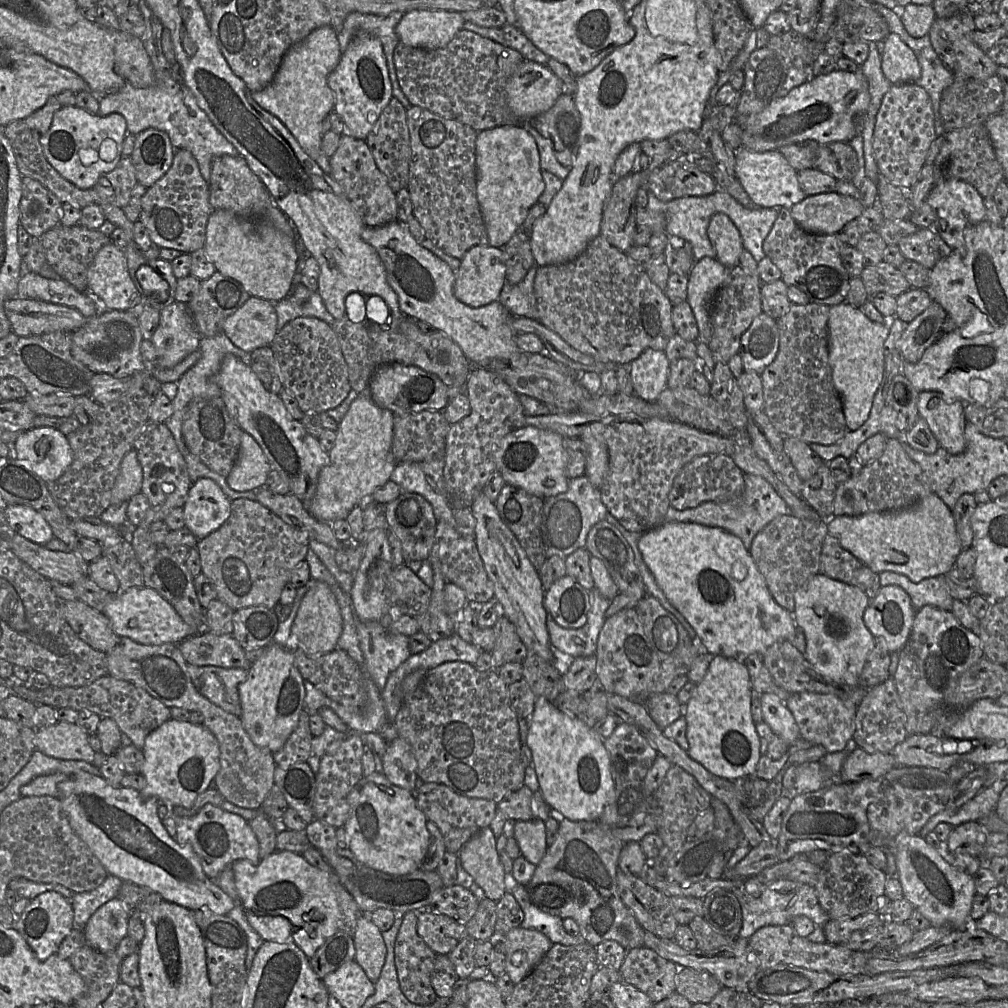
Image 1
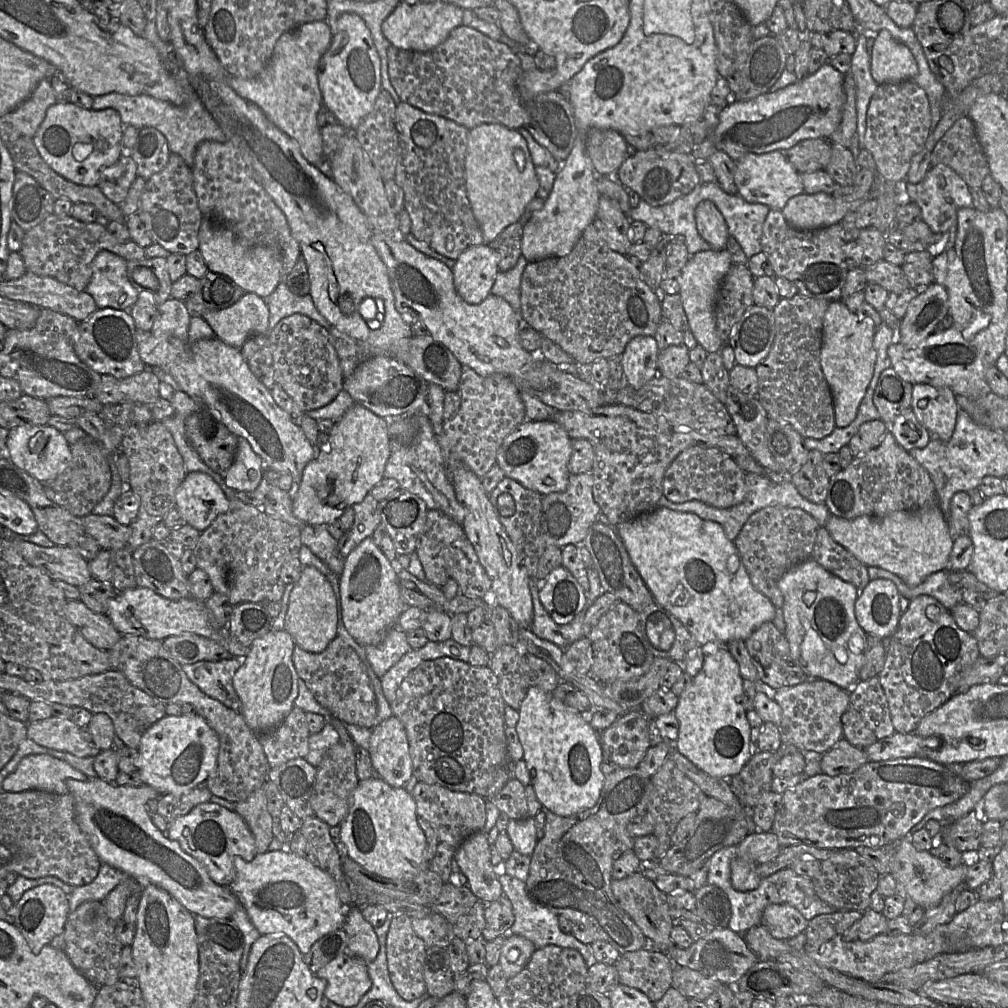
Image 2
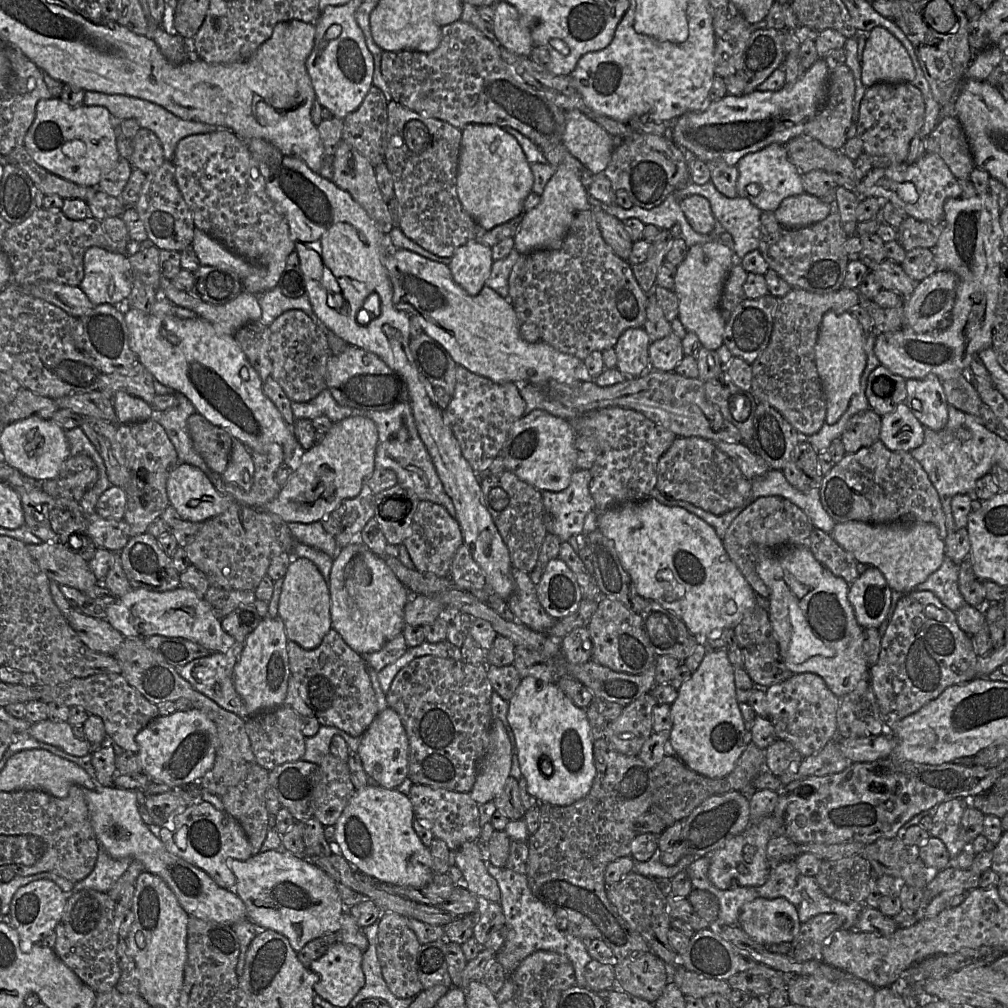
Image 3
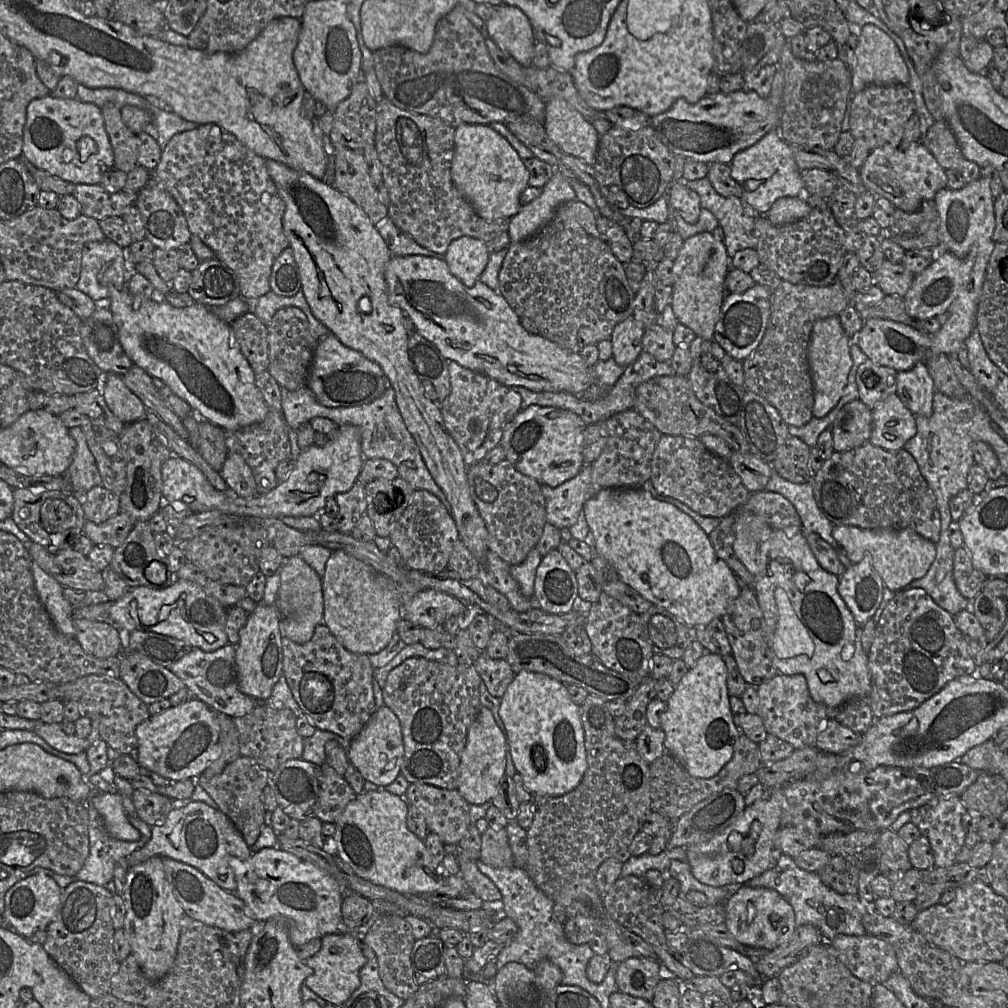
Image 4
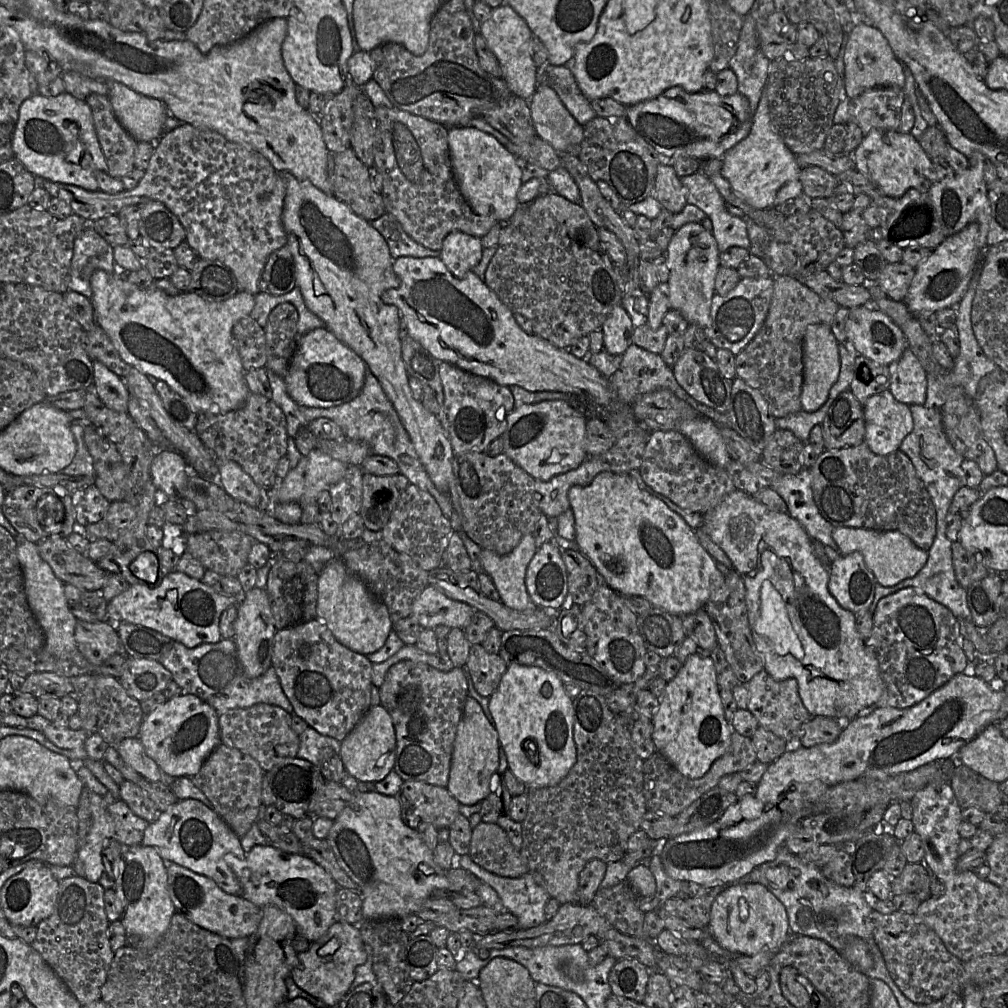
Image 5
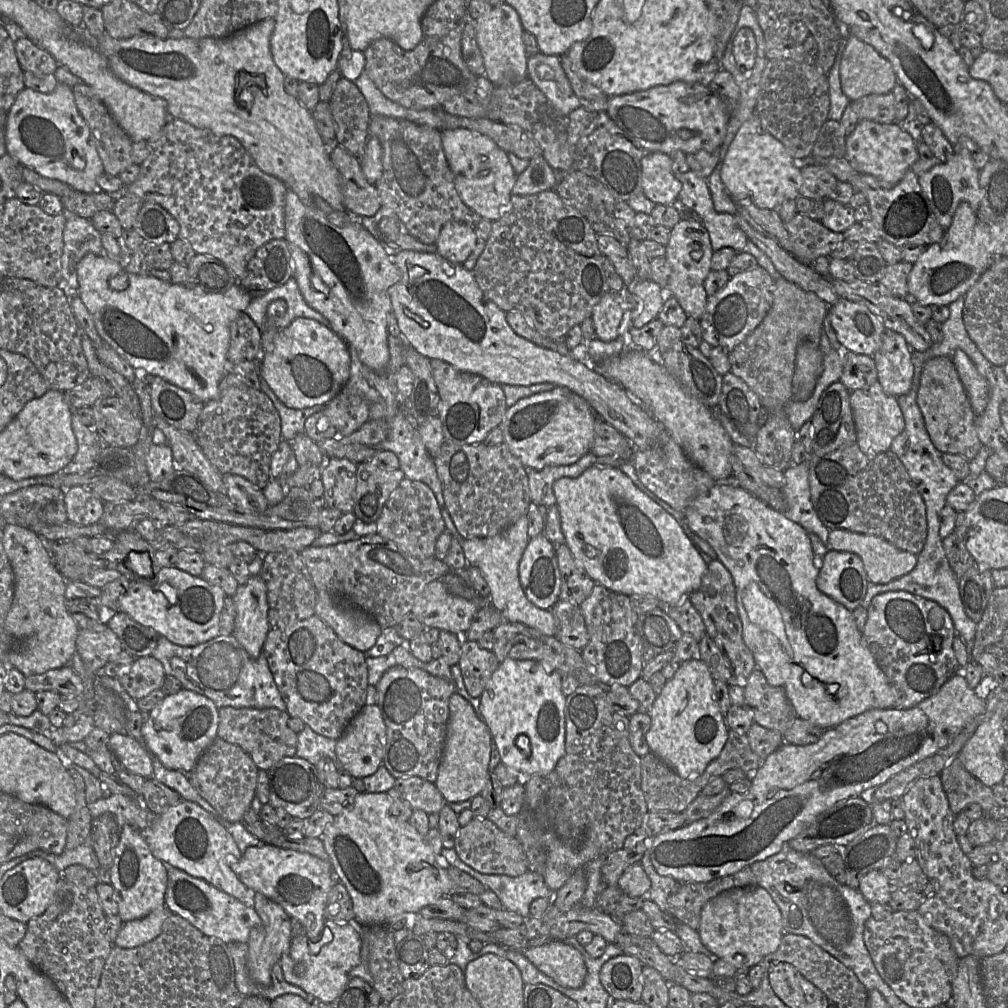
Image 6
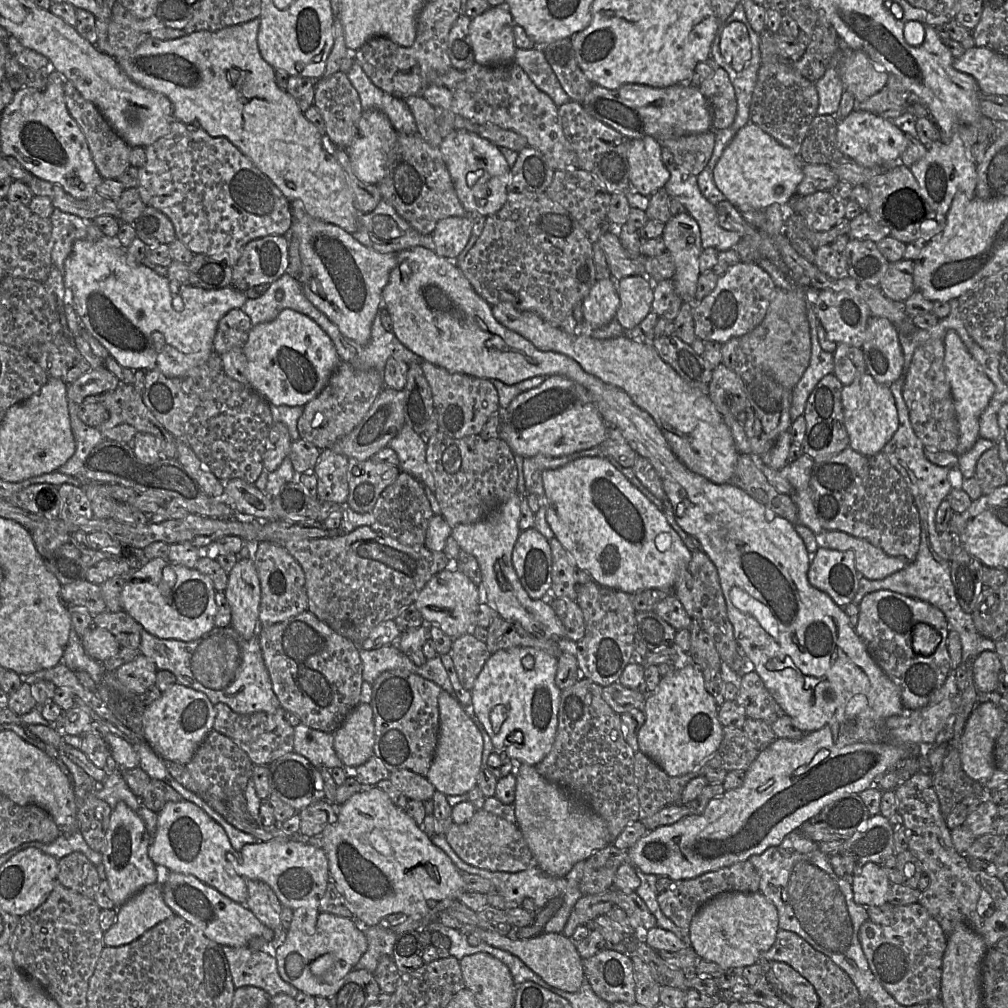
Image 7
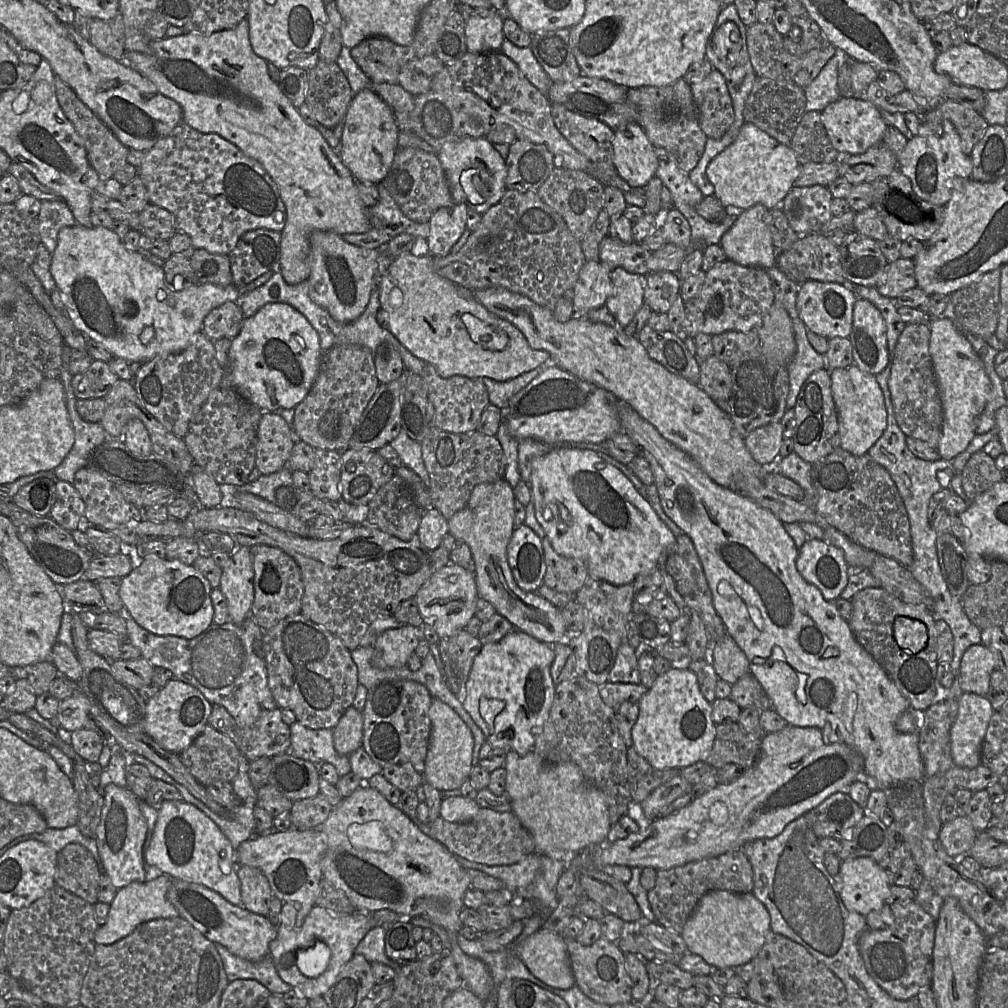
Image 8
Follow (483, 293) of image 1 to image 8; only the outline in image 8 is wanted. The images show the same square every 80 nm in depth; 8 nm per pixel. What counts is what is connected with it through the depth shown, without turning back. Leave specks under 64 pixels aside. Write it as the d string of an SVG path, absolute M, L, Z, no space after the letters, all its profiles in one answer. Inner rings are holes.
M454 203L450 207L442 207L433 213L429 224L429 235L426 239L428 252L432 256L446 256L467 229L467 211L465 204Z

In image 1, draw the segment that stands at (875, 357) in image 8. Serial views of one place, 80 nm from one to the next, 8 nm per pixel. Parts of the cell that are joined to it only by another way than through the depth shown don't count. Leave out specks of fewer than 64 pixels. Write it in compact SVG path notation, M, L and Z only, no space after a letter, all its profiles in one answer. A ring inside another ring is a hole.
M921 391L918 395L918 412L930 430L951 454L965 450L965 403L938 391Z

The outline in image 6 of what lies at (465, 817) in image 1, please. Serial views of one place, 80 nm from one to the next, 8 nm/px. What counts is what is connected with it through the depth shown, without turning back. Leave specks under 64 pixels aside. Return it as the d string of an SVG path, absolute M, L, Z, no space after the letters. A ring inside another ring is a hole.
M417 776L397 778L395 787L410 802L414 809L423 810L427 814L438 814L447 804L433 782Z

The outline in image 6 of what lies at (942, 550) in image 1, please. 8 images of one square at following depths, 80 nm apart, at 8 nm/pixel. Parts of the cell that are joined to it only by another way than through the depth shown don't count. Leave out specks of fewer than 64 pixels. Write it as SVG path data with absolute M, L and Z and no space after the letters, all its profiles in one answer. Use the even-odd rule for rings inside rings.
M844 529L830 530L827 548L839 552L853 552L859 555L868 579L870 582L876 584L886 584L896 578L908 574L915 568L918 560L918 555L901 550L884 538Z

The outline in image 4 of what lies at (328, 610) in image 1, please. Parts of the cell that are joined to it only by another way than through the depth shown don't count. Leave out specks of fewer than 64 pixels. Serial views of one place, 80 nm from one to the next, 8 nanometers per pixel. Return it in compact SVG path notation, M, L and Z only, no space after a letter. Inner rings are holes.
M298 555L284 558L279 570L280 584L276 607L280 612L280 631L296 643L308 642L315 627L323 623L324 599L322 579L319 574Z

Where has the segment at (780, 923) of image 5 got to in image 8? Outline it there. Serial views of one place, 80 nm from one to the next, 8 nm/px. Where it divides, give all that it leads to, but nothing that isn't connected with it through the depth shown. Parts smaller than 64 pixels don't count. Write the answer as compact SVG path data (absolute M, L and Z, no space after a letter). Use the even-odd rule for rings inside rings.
M712 890L702 896L681 936L689 953L699 955L714 968L734 968L755 958L770 931L770 914L753 893Z

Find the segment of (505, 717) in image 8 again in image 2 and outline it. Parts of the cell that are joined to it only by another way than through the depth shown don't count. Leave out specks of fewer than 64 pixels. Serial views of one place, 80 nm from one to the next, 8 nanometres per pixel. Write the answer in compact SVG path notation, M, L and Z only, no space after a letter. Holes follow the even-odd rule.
M535 686L528 687L517 711L516 731L523 747L523 760L543 809L566 817L594 807L604 784L604 751L600 734L580 712Z

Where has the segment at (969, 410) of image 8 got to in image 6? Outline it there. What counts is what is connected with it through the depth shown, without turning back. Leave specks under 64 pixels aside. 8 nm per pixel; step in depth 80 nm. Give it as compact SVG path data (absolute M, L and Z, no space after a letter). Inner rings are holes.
M956 349L951 359L965 388L975 417L978 418L987 406L989 385L963 350Z

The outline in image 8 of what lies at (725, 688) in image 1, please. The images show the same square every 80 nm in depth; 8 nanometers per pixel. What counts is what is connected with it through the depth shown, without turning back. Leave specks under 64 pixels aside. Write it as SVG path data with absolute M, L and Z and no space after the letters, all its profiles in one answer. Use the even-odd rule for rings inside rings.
M672 667L659 675L654 685L639 701L639 716L631 734L633 746L638 754L655 769L682 769L697 762L705 762L713 748L716 724L712 720L712 704L702 695L696 675L688 668Z

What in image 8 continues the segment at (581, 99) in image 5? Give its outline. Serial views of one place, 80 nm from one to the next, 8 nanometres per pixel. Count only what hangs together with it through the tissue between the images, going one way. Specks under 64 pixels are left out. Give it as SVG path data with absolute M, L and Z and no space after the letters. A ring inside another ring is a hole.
M505 38L501 45L500 52L510 58L517 65L522 74L536 88L549 97L553 83L536 60L530 47L518 47Z

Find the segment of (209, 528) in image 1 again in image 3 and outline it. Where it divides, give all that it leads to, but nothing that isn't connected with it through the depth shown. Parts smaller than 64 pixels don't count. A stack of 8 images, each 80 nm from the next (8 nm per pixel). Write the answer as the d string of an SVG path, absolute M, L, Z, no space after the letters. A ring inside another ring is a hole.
M178 463L166 483L169 503L182 520L205 523L224 513L236 501L216 490L207 475L196 466Z

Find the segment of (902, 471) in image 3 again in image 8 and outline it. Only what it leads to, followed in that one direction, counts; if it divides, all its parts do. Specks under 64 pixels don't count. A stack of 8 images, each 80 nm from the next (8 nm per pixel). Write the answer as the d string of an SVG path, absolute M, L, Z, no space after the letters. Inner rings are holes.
M837 448L812 464L816 510L828 524L852 541L909 567L914 560L906 508L888 471L870 456L854 456Z

